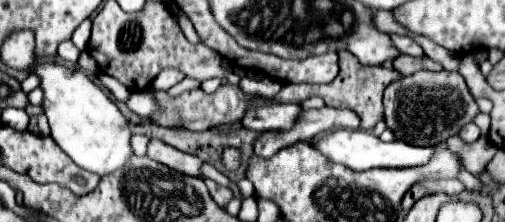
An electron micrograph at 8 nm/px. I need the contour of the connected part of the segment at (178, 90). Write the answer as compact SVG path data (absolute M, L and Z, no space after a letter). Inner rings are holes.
M184 78L178 86L174 86L174 88L170 88L168 90L168 94L170 96L178 96L178 94L182 94L184 90L192 90L192 88L198 88L200 86L200 82L198 80L192 80L192 78Z

